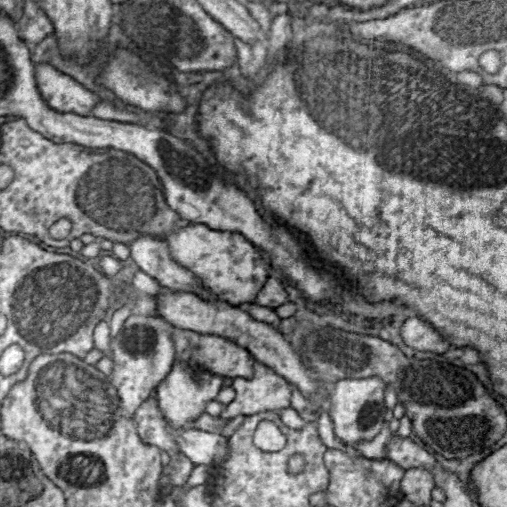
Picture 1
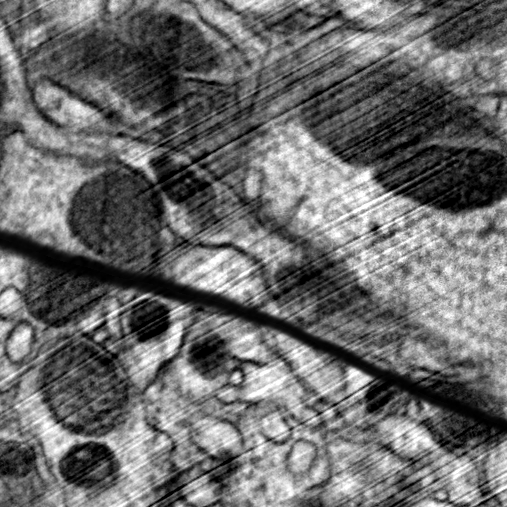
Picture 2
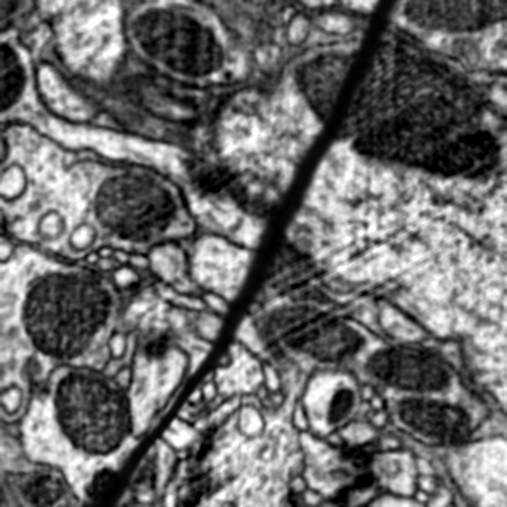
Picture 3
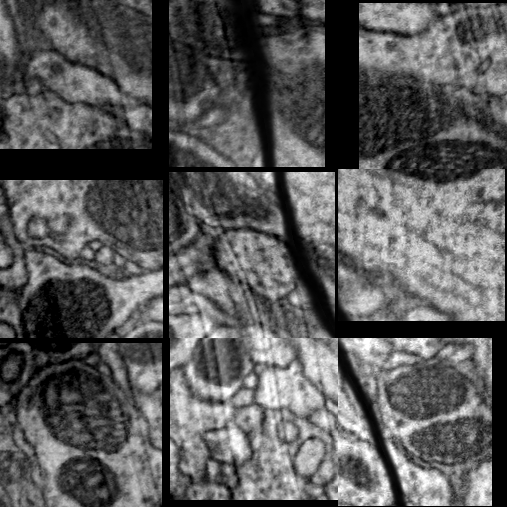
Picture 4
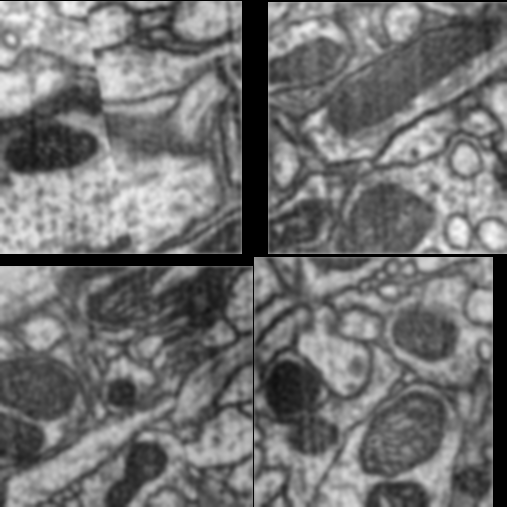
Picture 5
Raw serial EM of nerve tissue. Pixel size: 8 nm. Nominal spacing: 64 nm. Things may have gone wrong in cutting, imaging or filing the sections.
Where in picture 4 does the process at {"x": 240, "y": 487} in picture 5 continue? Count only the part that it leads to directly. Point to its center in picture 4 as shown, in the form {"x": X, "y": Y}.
{"x": 251, "y": 417}

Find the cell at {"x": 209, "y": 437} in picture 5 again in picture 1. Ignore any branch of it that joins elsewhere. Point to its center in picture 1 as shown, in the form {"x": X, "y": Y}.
{"x": 268, "y": 393}

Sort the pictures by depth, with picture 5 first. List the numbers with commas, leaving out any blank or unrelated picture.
5, 4, 2, 1, 3

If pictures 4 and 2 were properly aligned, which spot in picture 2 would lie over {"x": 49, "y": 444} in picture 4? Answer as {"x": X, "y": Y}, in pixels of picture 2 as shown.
{"x": 55, "y": 433}

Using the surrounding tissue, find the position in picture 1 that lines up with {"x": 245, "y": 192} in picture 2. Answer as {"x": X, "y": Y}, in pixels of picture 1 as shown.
{"x": 250, "y": 180}

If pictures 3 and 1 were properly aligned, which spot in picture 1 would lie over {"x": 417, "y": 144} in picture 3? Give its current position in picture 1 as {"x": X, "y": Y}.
{"x": 436, "y": 156}

